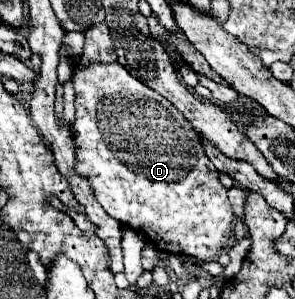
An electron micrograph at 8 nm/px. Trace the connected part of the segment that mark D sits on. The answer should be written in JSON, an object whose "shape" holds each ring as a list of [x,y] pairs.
{"shape":[[[71,57],[71,65],[75,87],[75,121],[71,133],[77,147],[77,175],[89,179],[95,199],[109,217],[143,233],[157,251],[213,261],[233,237],[235,215],[227,201],[227,189],[219,181],[219,171],[205,155],[191,123],[165,97],[137,81],[117,61],[83,67],[81,57]]]}

